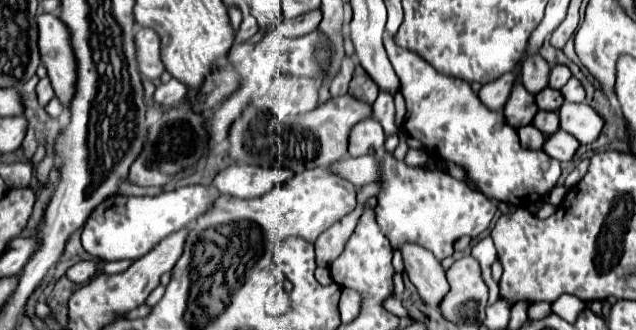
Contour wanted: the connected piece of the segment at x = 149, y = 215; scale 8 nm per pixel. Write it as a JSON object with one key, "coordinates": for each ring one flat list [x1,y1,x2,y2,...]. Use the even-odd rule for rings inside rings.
{"coordinates":[[193,185,193,187,179,187,175,191,159,193,155,197,121,197,113,195,105,199,101,205,85,221,81,241,85,251,101,261,117,261,117,259,139,259,149,253,161,239,177,233,179,229,187,229,189,225,199,219,199,215,207,213,219,193,209,195,207,187]]}

